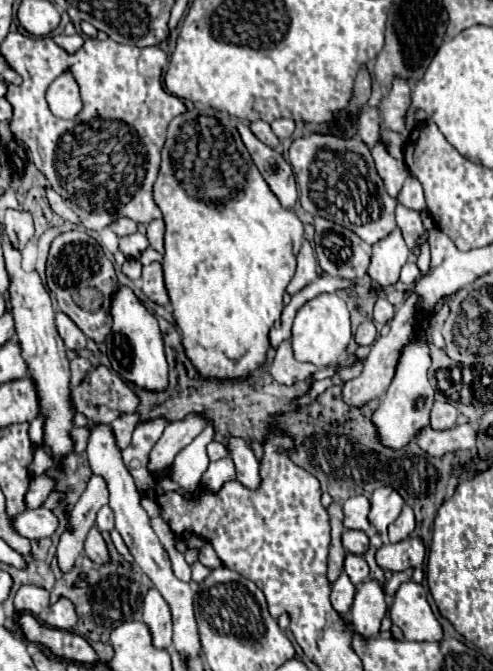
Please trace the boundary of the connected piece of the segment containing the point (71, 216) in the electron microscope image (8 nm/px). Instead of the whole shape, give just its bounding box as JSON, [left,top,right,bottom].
[46,188,78,224]

